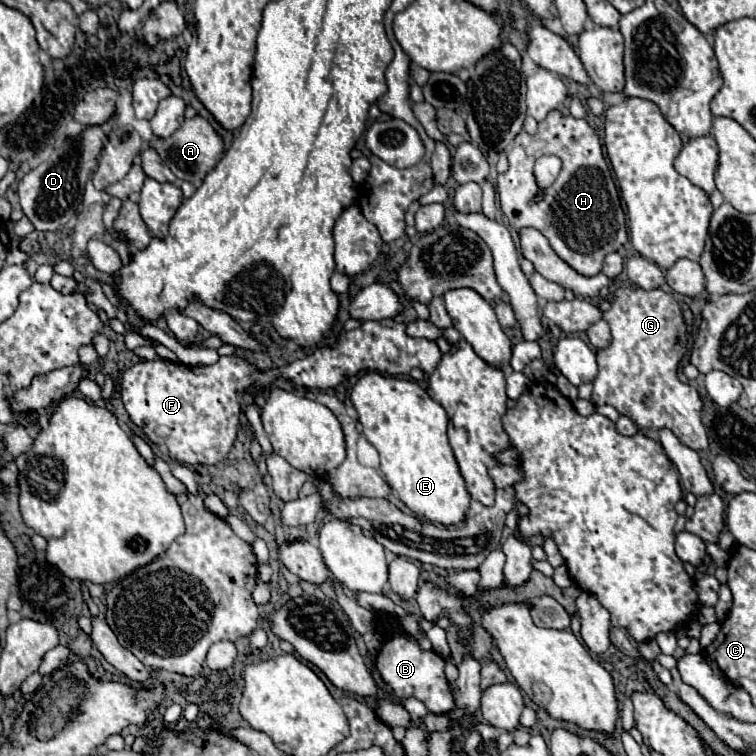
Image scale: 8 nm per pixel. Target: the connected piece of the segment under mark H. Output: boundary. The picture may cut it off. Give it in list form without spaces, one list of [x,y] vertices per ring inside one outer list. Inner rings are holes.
[[[552,111],[538,123],[536,135],[522,131],[516,135],[508,161],[508,171],[498,175],[498,195],[502,213],[506,215],[510,227],[516,231],[522,227],[538,229],[550,241],[554,253],[574,271],[586,277],[598,275],[602,271],[604,257],[620,251],[628,239],[628,233],[620,197],[612,181],[610,167],[604,161],[596,131],[586,123],[586,119],[574,119],[572,115],[564,117],[560,111]],[[542,155],[560,157],[562,171],[554,185],[546,189],[544,199],[540,203],[532,203],[532,197],[536,195],[532,167]]]

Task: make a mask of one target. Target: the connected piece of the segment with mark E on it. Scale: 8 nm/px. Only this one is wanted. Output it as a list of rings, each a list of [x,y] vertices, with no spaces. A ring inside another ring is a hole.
[[[366,373],[350,395],[368,443],[380,453],[380,471],[400,501],[416,515],[440,525],[458,525],[466,519],[470,493],[466,491],[452,447],[448,445],[448,417],[440,403],[416,383],[380,373]]]

